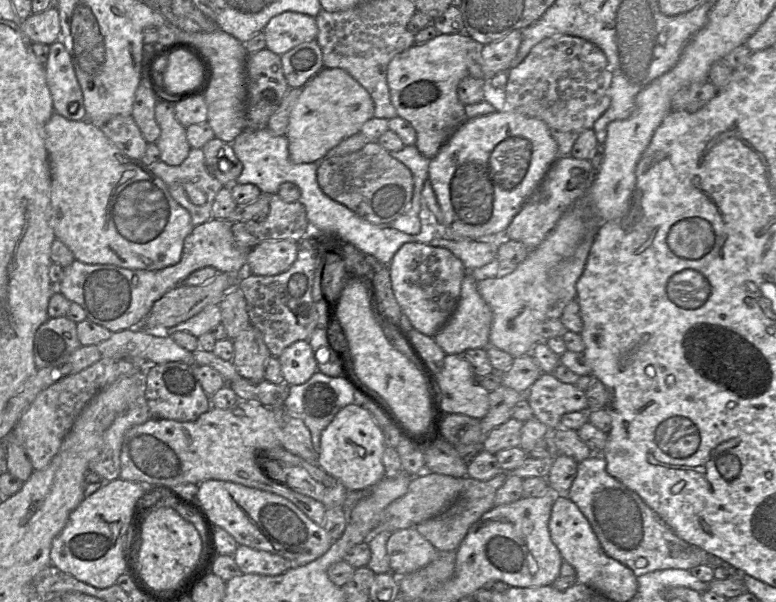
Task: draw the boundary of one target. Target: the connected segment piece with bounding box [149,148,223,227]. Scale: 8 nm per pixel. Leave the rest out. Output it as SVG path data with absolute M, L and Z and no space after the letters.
M191 148L187 158L178 166L171 166L159 160L149 165L149 168L167 184L172 197L189 211L194 227L211 219L212 204L223 185L208 173L202 149Z

